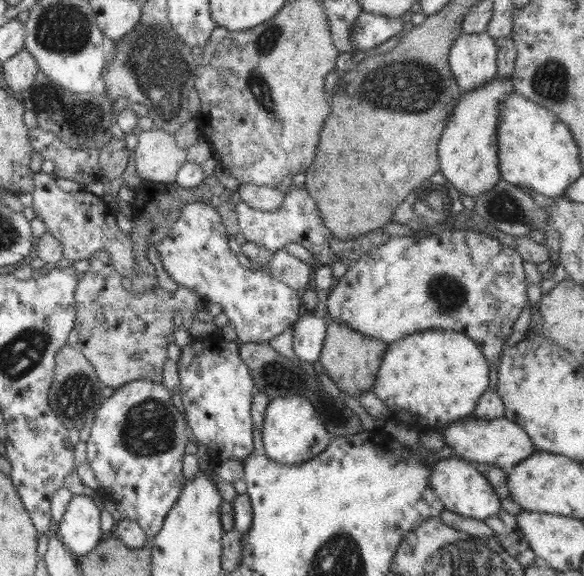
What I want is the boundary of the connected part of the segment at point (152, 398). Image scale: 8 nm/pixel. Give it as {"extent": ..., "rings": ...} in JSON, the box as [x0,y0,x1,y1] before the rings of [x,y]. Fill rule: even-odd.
{"extent":[86,378,190,543],"rings":[[[140,378],[117,387],[114,395],[101,403],[87,440],[86,462],[95,473],[100,492],[115,502],[121,520],[138,524],[151,543],[160,533],[168,511],[180,497],[186,482],[182,474],[182,458],[190,449],[186,425],[171,400],[170,392],[161,383]]]}

